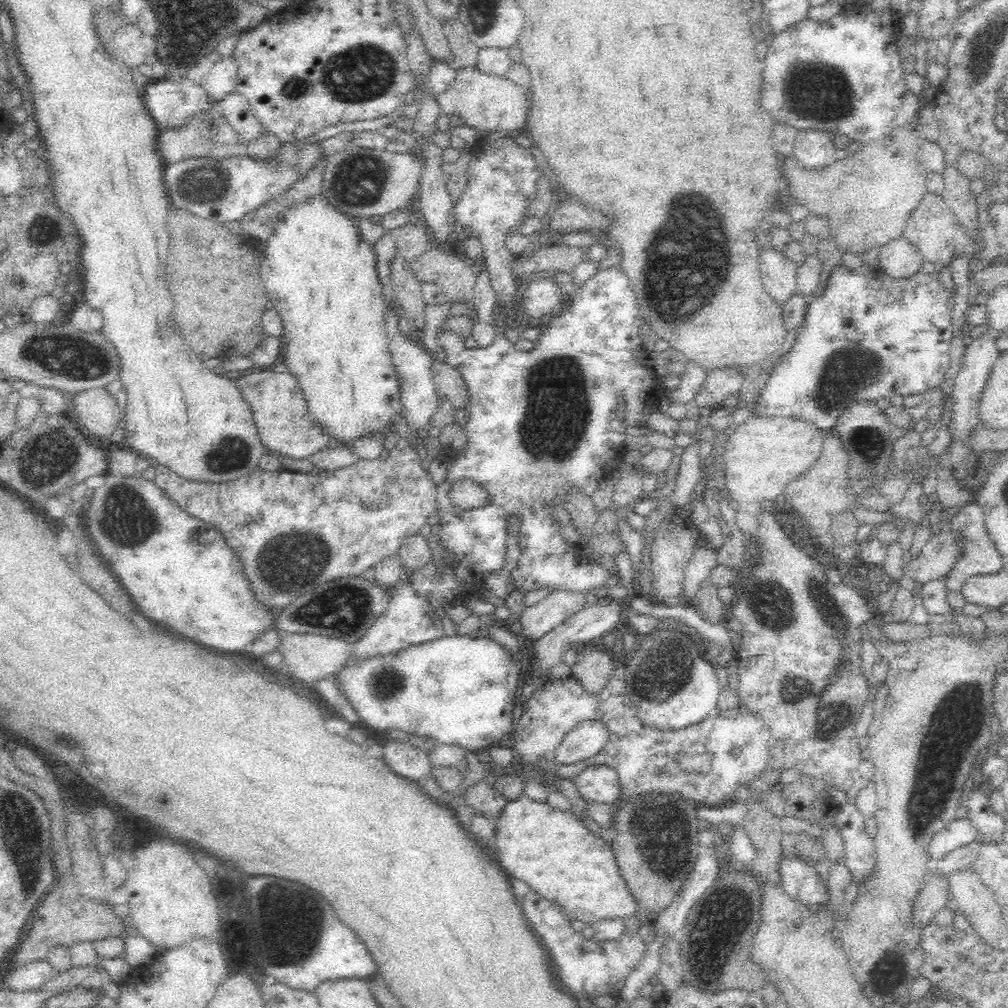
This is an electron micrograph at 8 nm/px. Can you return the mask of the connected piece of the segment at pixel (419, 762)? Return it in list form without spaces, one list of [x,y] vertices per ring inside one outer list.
[[[386,740],[382,760],[389,764],[392,770],[412,780],[427,776],[432,767],[426,750],[416,748],[408,740]]]

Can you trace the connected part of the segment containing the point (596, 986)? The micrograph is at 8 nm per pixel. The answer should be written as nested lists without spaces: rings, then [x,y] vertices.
[[[528,892],[528,896],[522,900],[524,914],[552,954],[561,982],[572,990],[572,993],[583,988],[594,997],[598,994],[613,994],[618,997],[624,981],[647,951],[646,941],[640,938],[638,931],[628,931],[618,942],[586,939],[583,931],[572,929],[572,918],[569,918],[558,902],[544,900],[544,896],[540,896],[538,892]]]

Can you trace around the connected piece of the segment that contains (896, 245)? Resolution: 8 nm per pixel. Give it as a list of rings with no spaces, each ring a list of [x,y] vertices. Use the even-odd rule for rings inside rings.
[[[903,236],[880,246],[877,254],[877,266],[895,279],[912,277],[924,261],[917,246]]]

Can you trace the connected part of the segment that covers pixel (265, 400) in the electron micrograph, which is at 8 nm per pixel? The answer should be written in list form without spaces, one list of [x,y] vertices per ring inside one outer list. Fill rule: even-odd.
[[[247,371],[234,381],[242,397],[251,404],[262,444],[269,452],[302,459],[336,442],[333,432],[323,422],[317,422],[310,412],[306,393],[299,387],[299,380],[293,373]]]

